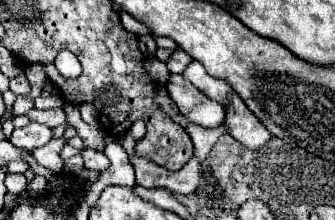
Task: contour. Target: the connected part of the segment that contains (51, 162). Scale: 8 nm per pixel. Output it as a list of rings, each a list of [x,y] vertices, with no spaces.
[[[53,138],[47,144],[41,146],[41,148],[37,148],[37,150],[33,150],[31,154],[33,154],[33,158],[39,162],[39,164],[43,164],[45,168],[49,168],[51,172],[55,172],[55,174],[61,174],[63,172],[63,160],[61,160],[61,156],[59,156],[59,152],[61,152],[61,148],[67,144],[67,141],[61,138]]]

